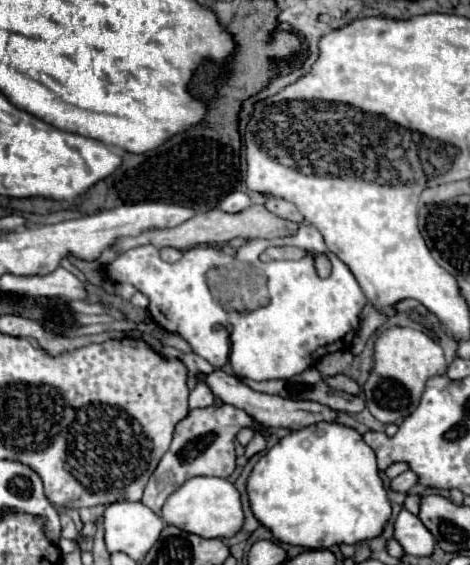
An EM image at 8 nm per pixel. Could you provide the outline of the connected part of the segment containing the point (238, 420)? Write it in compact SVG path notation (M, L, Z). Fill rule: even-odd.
M222 405L222 407L208 407L208 409L194 409L186 419L182 419L176 425L174 439L170 449L164 453L160 459L156 471L152 473L146 489L142 503L150 507L154 513L160 513L160 507L164 505L164 499L180 487L184 481L198 477L198 475L208 475L208 477L230 477L234 471L234 437L236 433L254 423L252 417L246 411L240 411L232 405Z

